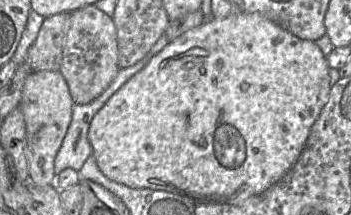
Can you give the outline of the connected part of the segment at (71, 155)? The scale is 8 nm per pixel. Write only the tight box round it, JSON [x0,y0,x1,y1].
[54,33,169,175]

